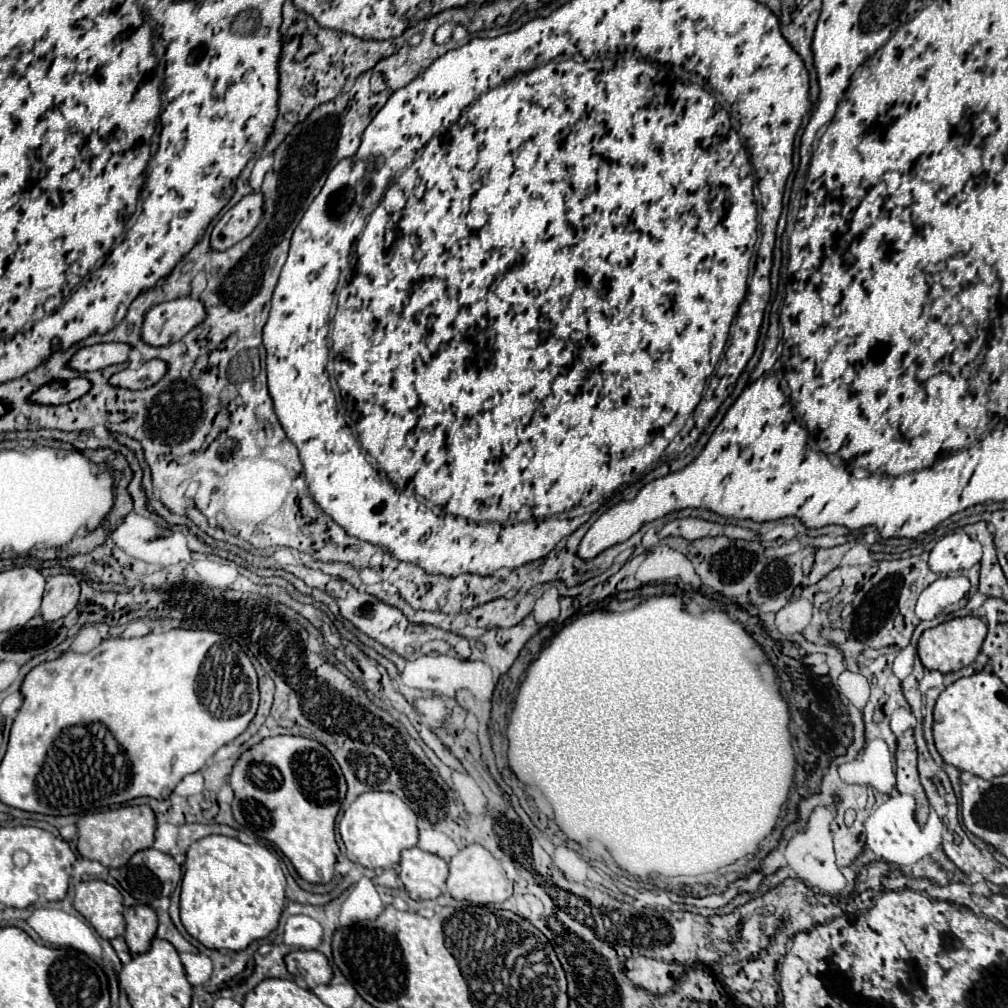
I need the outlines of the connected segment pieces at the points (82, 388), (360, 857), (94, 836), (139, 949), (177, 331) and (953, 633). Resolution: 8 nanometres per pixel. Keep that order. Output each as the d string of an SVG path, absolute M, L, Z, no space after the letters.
M74 378L74 380L58 380L58 382L48 382L36 392L30 394L30 402L42 404L42 406L58 406L58 404L68 404L88 392L90 382L86 378Z
M392 792L360 794L360 798L344 810L338 830L346 846L346 856L364 868L392 868L400 862L400 852L418 842L414 810Z
M126 806L126 808L86 814L78 820L76 826L78 826L78 852L84 858L96 860L106 868L120 868L132 858L132 854L152 846L156 818L148 806Z
M138 904L132 908L126 908L124 912L124 920L126 920L126 944L130 948L132 954L142 954L150 948L150 942L156 934L156 912L150 906Z
M192 296L162 302L144 314L140 338L148 346L168 346L184 338L184 334L202 320L204 306L200 306L200 300Z
M964 616L964 618L954 618L948 622L942 622L930 630L926 630L920 636L920 642L918 642L920 662L924 664L924 668L938 670L942 674L962 670L976 660L976 656L982 648L982 642L986 638L986 632L988 632L986 622L982 618L976 618L976 616Z

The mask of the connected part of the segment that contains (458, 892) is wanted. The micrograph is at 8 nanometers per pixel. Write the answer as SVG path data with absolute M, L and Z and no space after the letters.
M470 844L462 848L450 860L448 866L450 866L450 876L446 880L446 888L454 900L468 900L473 906L481 905L501 909L500 904L504 904L512 896L512 882L506 878L506 872L500 860L496 860L480 844Z

